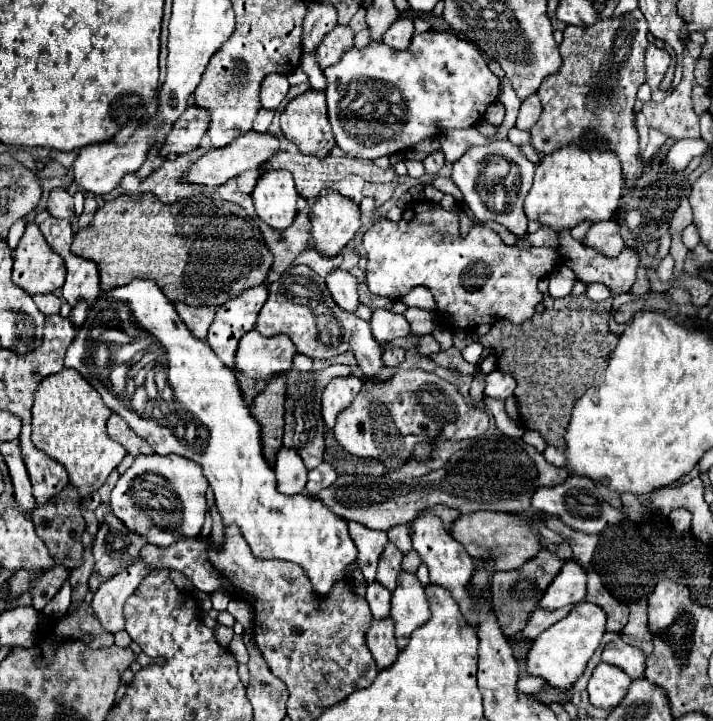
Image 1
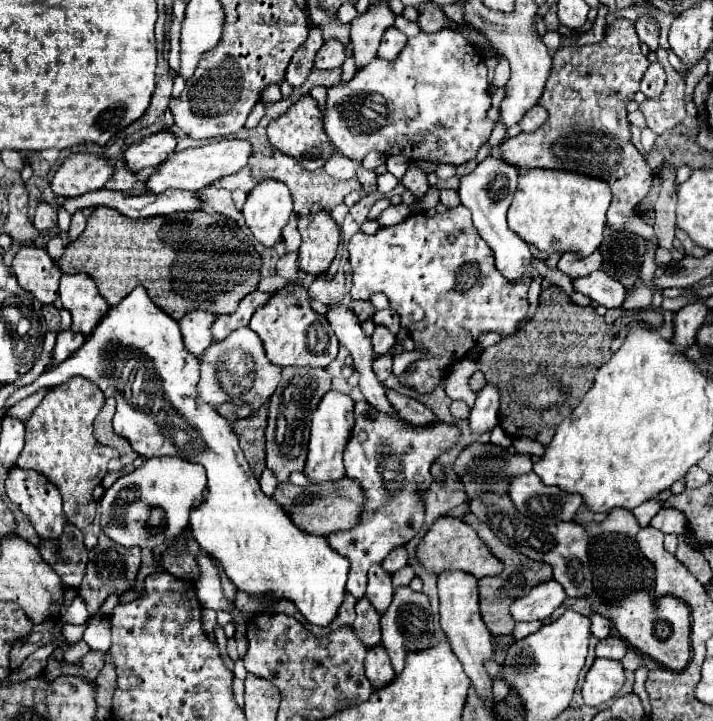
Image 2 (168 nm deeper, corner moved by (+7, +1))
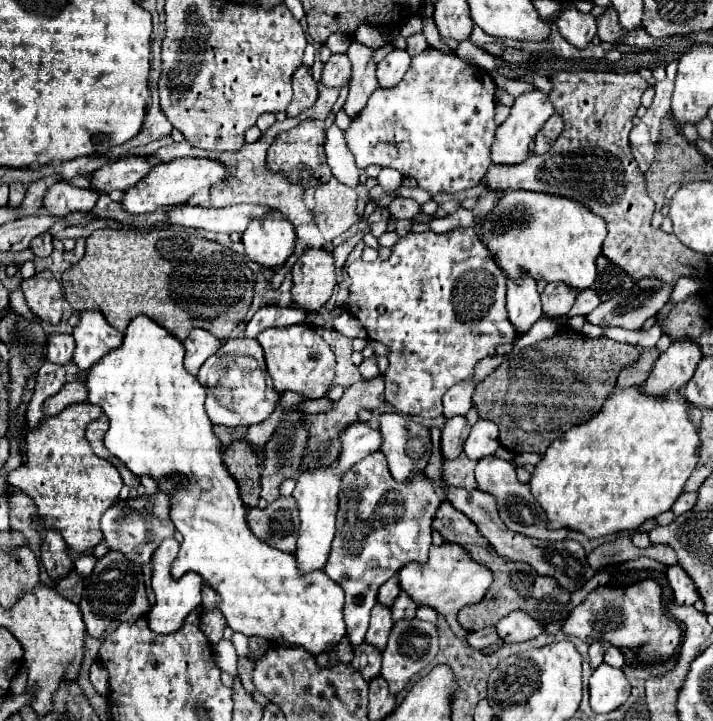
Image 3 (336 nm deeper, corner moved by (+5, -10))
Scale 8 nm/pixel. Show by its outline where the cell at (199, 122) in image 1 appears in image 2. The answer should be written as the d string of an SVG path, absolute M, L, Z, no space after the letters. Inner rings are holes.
M162 130L130 144L124 150L124 162L130 172L138 172L142 168L156 168L174 152L174 148L174 134L170 130Z

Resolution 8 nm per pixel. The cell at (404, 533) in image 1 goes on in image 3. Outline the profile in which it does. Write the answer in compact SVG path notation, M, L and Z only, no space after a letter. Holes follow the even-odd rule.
M396 573L396 575L392 575L392 577L380 587L380 591L378 591L378 601L384 603L384 605L390 605L390 603L396 599L398 593L400 593L400 583L398 583L398 573Z

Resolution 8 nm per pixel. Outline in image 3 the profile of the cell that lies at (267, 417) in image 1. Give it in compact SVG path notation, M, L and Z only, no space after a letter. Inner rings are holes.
M240 439L228 445L224 451L224 465L232 473L232 477L240 483L240 495L244 499L244 505L248 509L258 505L260 499L260 467L258 467L258 457L254 447Z

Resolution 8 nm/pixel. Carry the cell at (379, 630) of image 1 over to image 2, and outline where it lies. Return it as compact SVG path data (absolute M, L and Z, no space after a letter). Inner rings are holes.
M376 646L376 648L368 650L364 668L366 668L366 678L370 680L374 690L390 684L396 676L394 670L392 670L392 664L390 664L390 658L388 658L388 654L382 646Z

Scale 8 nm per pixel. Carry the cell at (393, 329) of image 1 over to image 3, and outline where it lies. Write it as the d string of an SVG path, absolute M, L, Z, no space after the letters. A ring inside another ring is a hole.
M370 357L370 359L364 359L360 363L360 373L364 379L374 379L376 375L380 375L378 371L378 363L376 363L376 357Z

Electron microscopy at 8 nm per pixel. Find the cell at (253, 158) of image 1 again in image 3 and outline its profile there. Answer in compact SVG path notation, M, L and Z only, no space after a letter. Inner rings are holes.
M174 159L170 163L158 163L148 177L144 177L136 187L130 187L122 199L122 205L130 213L150 213L156 209L164 209L168 205L186 203L194 193L202 189L210 189L212 185L224 181L228 177L228 169L214 159Z

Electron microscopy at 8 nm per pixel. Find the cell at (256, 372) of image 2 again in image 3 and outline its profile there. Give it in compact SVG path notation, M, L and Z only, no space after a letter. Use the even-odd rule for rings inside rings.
M228 339L220 351L208 357L200 367L198 381L206 387L206 413L216 425L238 427L262 423L274 413L280 399L272 387L272 379L266 371L264 351L256 339Z

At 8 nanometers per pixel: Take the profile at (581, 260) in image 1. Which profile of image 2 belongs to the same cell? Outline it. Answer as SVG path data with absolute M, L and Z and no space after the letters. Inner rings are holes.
M604 270L574 280L574 290L582 292L584 296L592 298L594 302L606 308L618 308L626 296L626 288L618 280L606 276Z

